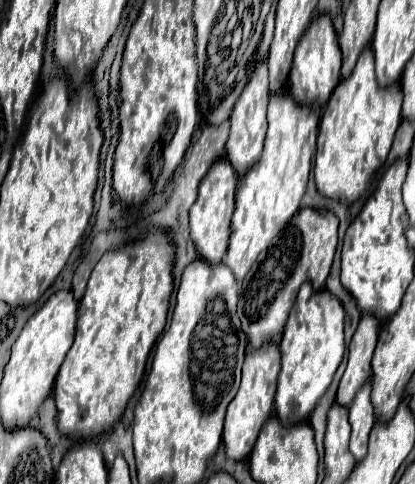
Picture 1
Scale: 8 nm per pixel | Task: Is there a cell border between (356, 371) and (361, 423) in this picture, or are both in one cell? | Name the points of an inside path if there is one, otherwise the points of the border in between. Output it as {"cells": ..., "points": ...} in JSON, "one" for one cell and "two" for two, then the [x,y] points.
{"cells":"two","points":[[348,408],[352,404],[352,401],[354,401],[355,396],[358,394],[358,391],[369,380],[371,380]]}

